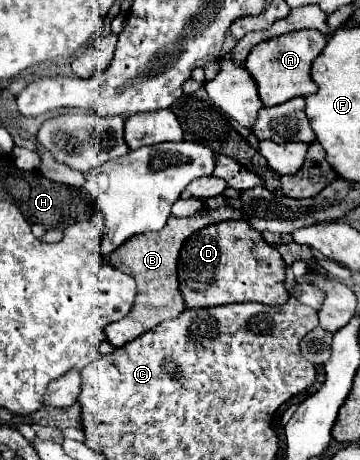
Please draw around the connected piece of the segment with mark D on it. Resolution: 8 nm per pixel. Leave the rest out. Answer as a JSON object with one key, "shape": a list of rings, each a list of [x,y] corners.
{"shape":[[[247,220],[209,224],[189,236],[179,254],[179,288],[187,308],[223,306],[231,302],[275,306],[289,300],[285,288],[285,260],[257,230],[249,228]]]}

